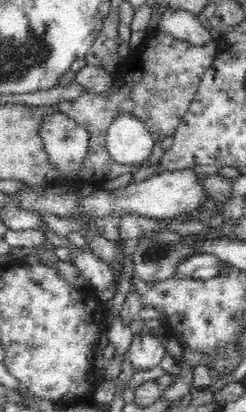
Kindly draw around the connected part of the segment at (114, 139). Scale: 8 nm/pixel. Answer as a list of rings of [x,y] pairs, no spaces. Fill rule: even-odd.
[[[119,112],[105,136],[109,155],[121,164],[135,164],[151,154],[153,138],[148,127],[129,112]]]

